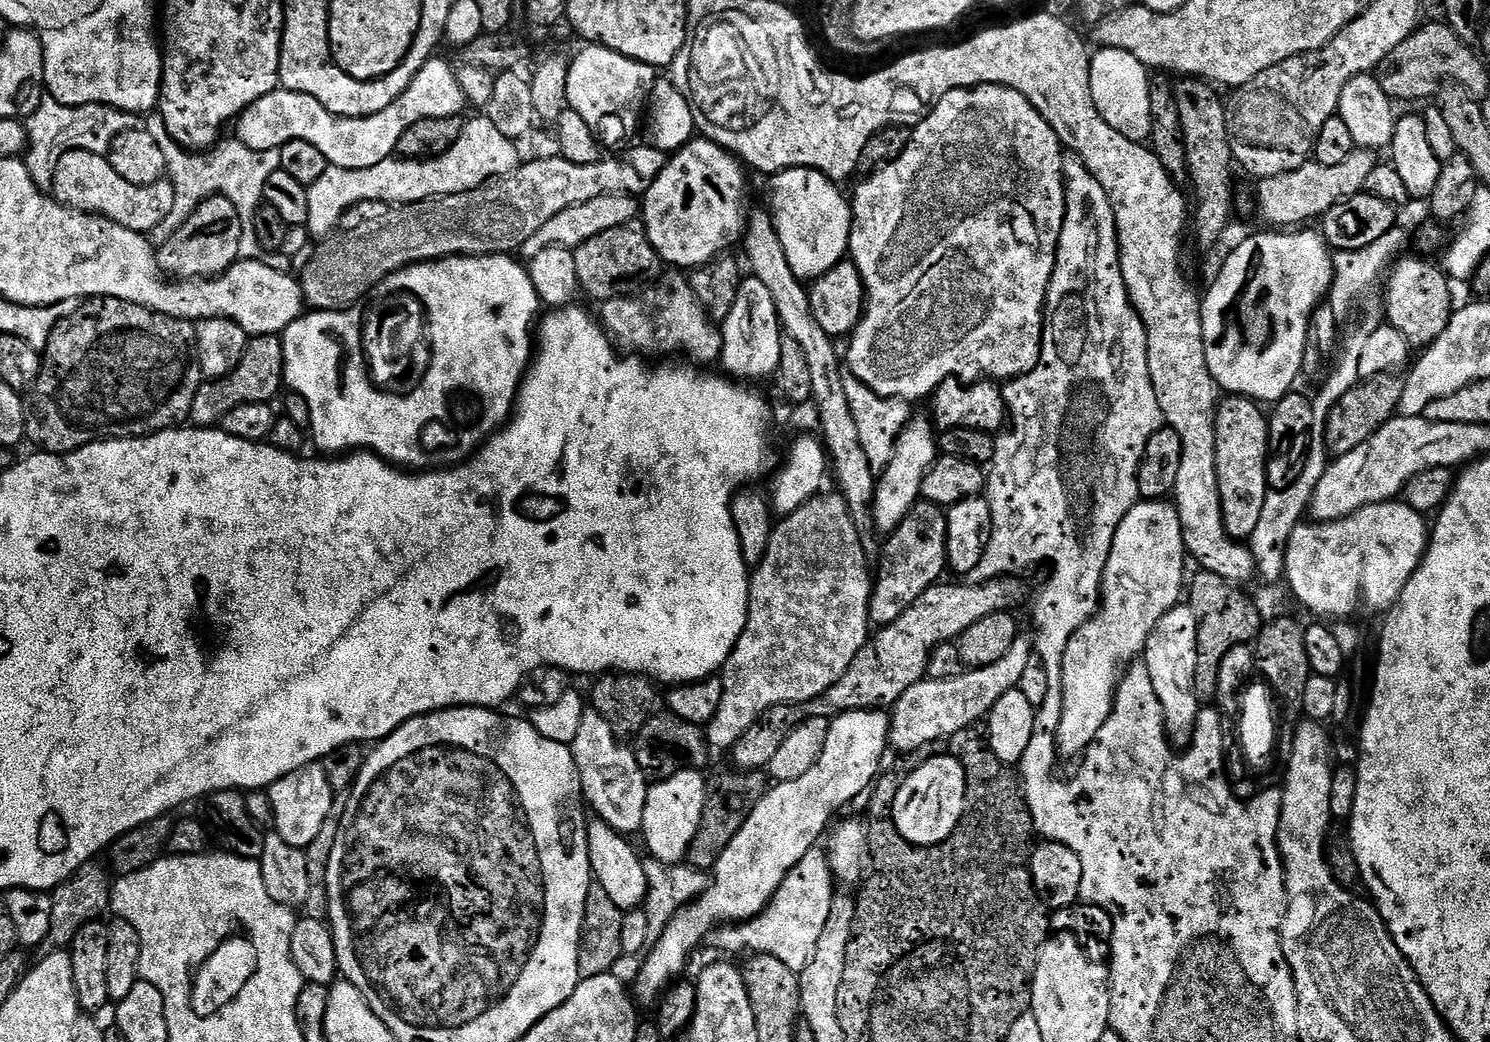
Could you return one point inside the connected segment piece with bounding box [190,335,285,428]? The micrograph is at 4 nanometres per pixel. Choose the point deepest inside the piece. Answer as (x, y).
(257, 379)

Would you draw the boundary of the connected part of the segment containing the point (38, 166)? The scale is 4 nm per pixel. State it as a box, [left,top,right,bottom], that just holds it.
[24,94,138,195]

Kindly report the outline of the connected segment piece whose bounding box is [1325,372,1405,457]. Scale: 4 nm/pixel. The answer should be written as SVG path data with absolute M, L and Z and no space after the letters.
M1383 372L1368 380L1360 380L1342 395L1341 400L1333 406L1325 430L1325 442L1333 457L1350 454L1350 450L1362 446L1362 442L1369 440L1387 420L1397 415L1402 402L1404 381L1403 375Z

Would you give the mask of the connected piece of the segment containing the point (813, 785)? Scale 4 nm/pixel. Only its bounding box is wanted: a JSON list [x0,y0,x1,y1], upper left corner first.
[634,710,890,1005]

